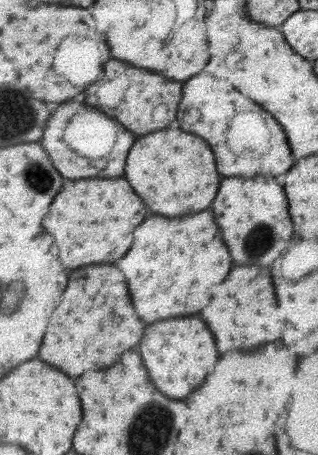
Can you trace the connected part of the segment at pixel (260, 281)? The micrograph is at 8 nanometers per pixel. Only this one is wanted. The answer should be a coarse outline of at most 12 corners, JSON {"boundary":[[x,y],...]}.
{"boundary":[[238,266],[200,316],[220,354],[274,340],[294,354],[270,268]]}

